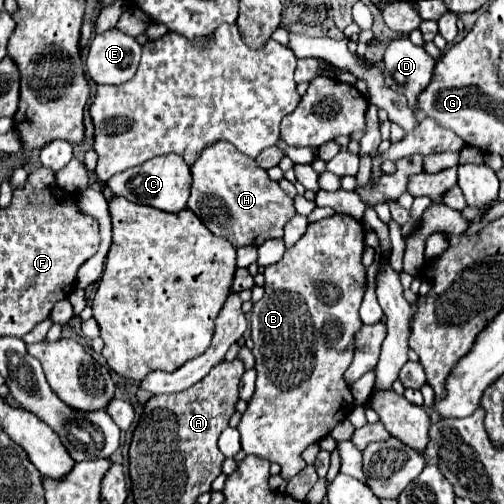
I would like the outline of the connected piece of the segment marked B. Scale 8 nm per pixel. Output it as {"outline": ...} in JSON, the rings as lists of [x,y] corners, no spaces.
{"outline":[[[333,213],[331,217],[325,217],[321,221],[309,223],[305,235],[285,251],[283,259],[275,265],[265,267],[265,295],[253,303],[253,311],[251,311],[251,335],[253,335],[253,355],[255,355],[255,369],[257,369],[257,383],[255,383],[255,395],[249,401],[247,411],[243,413],[243,419],[239,423],[239,433],[241,433],[241,447],[247,455],[257,455],[263,457],[271,463],[279,463],[281,465],[281,477],[285,481],[291,481],[301,469],[305,469],[305,461],[301,459],[301,453],[315,441],[323,439],[339,421],[343,421],[349,411],[355,407],[353,395],[349,391],[349,385],[343,381],[343,373],[347,371],[351,359],[353,359],[353,335],[359,331],[361,327],[361,319],[359,319],[359,305],[365,293],[365,267],[361,265],[361,253],[363,253],[363,227],[359,225],[357,219],[345,215],[345,213]]]}

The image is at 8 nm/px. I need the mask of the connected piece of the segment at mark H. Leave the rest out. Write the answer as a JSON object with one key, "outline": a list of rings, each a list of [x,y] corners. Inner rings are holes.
{"outline":[[[211,143],[211,147],[205,147],[191,165],[191,175],[193,183],[187,207],[213,235],[225,237],[233,247],[259,247],[267,239],[281,239],[283,225],[295,215],[293,199],[283,193],[279,183],[269,179],[255,159],[247,159],[231,143]]]}

